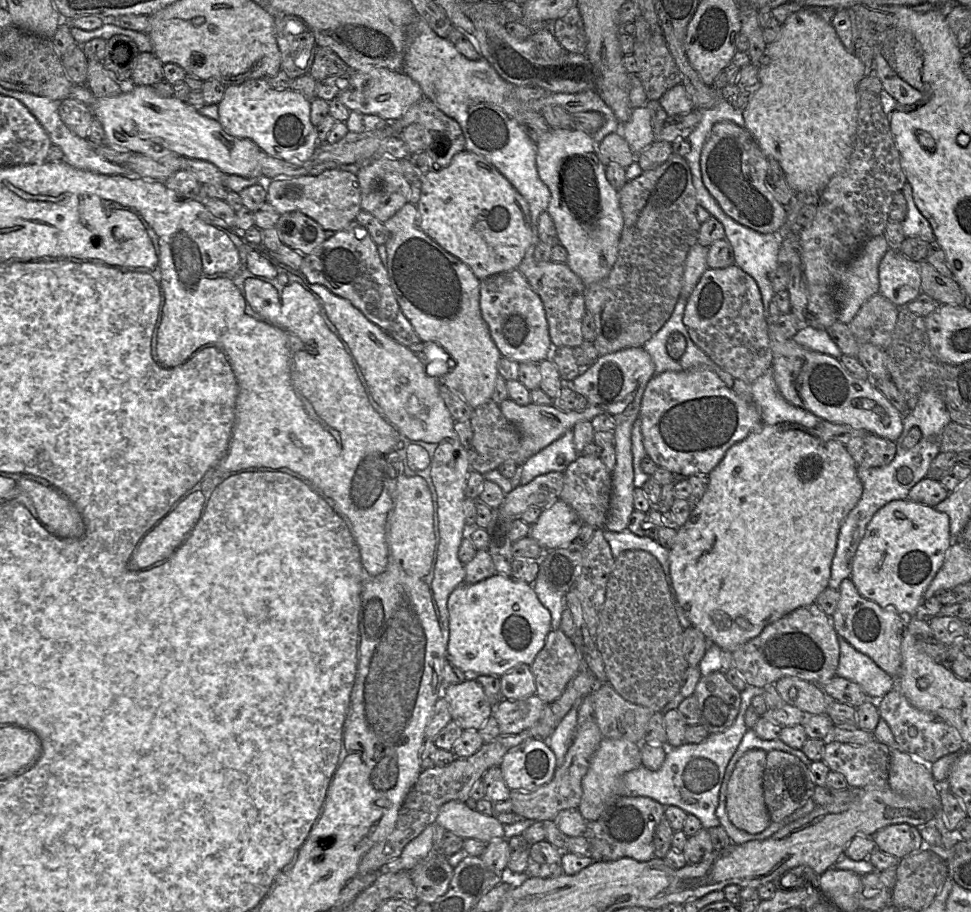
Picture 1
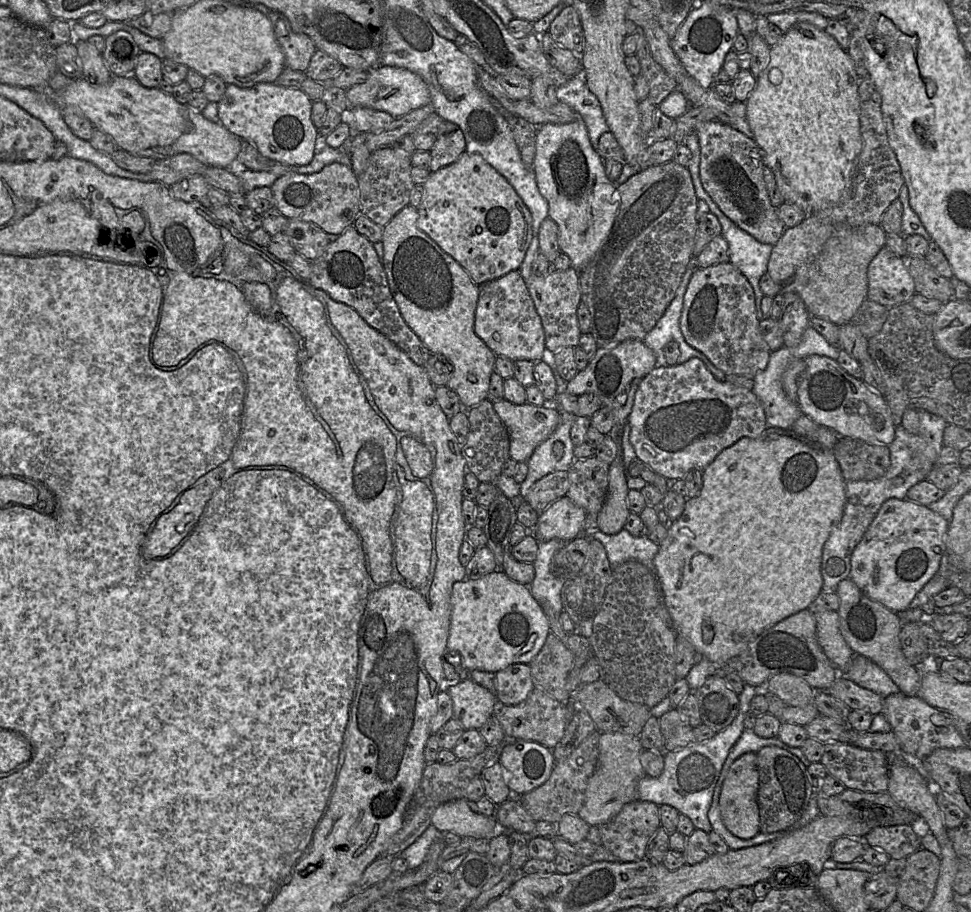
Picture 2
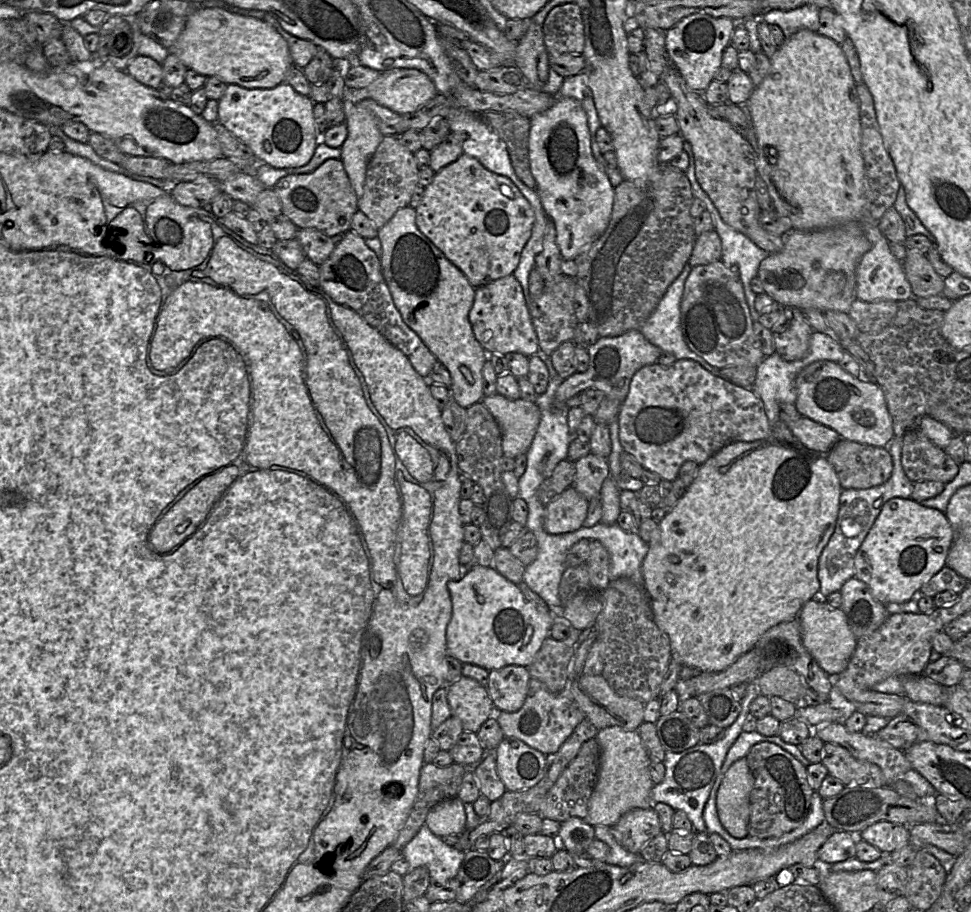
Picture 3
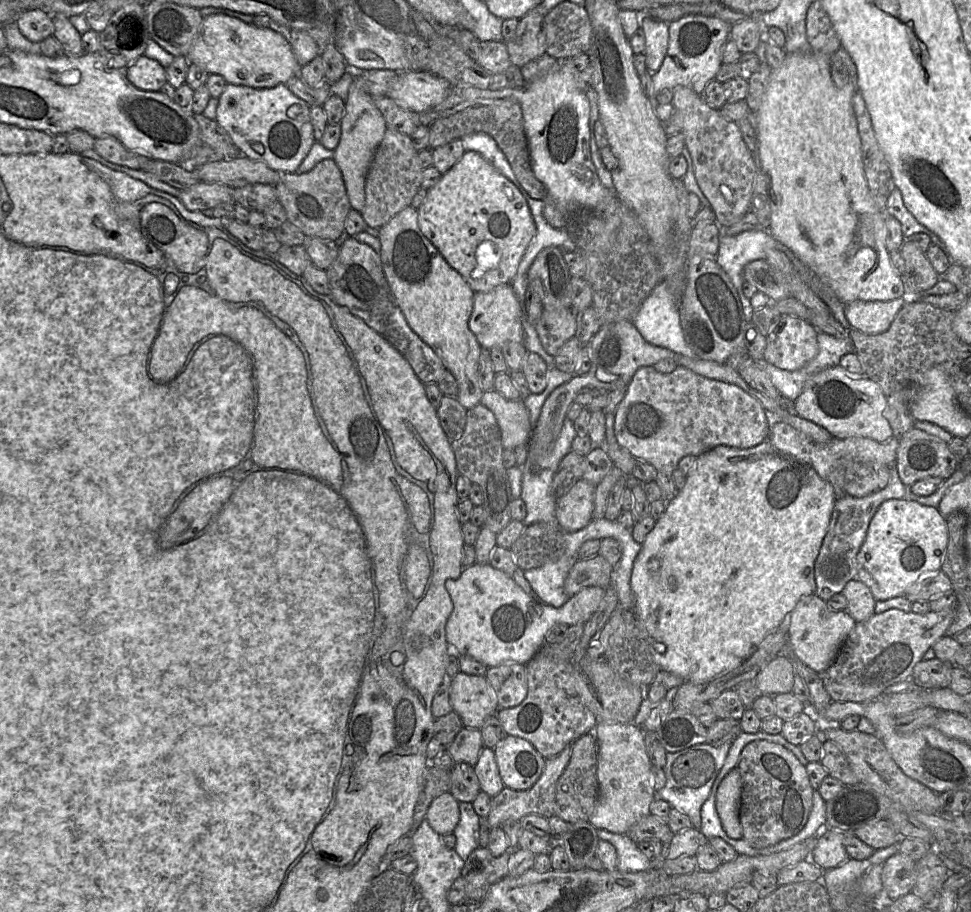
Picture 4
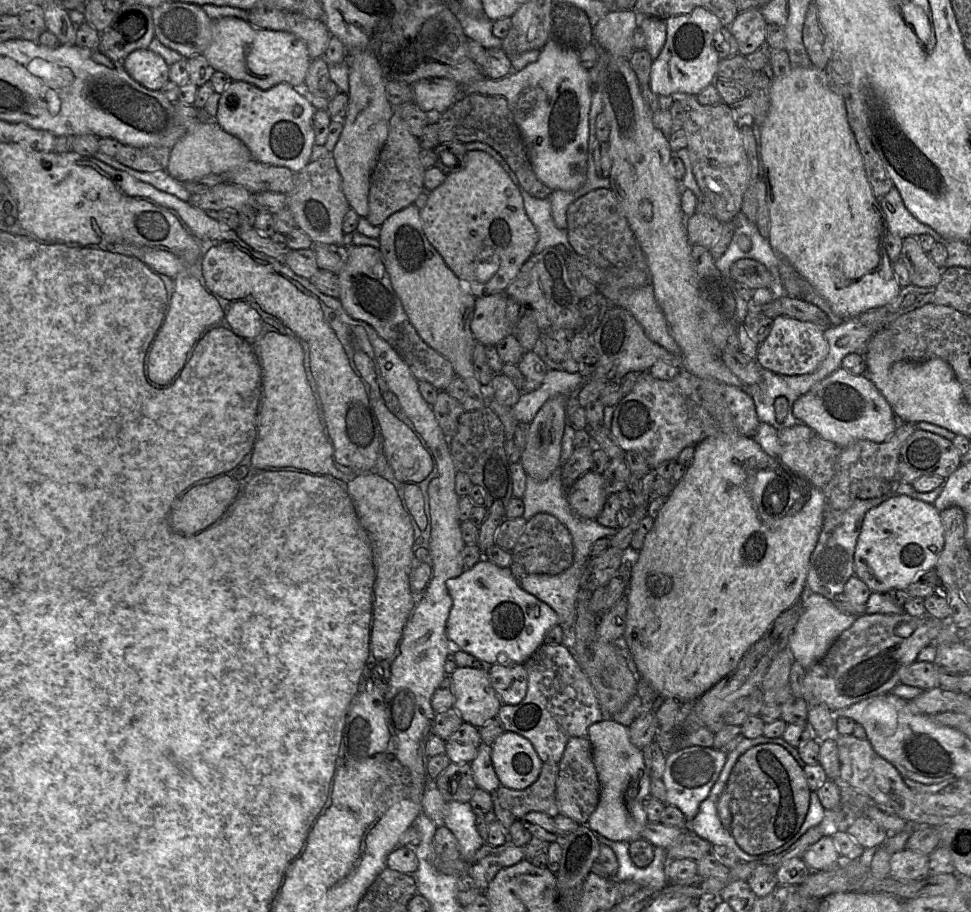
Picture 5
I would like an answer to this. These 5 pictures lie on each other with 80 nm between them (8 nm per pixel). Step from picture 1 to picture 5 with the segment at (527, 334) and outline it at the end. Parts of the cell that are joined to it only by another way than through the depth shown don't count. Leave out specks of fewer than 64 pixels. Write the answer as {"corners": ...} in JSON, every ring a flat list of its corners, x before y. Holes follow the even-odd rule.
{"corners":[[505,292,476,298,470,329,477,342,484,346,496,346,506,336,513,334,506,316,507,301]]}

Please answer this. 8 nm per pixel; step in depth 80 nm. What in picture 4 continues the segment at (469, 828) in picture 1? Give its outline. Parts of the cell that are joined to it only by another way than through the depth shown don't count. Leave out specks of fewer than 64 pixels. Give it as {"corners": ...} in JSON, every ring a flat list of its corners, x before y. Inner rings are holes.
{"corners":[[449,792,433,799,426,813,426,820,439,835,451,834,459,819,459,801]]}

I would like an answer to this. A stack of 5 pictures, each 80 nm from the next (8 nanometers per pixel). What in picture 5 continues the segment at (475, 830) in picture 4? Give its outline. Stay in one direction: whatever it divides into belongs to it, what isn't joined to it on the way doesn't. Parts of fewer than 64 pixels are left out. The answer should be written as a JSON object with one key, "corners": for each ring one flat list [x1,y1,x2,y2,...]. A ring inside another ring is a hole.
{"corners":[[449,802,444,825,455,836,462,859,470,862,486,842,476,828,476,814,469,802]]}

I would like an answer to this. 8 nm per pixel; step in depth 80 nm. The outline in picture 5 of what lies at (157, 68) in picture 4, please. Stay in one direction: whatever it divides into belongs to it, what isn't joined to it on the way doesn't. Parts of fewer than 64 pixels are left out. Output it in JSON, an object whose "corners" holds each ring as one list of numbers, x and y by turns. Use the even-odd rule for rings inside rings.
{"corners":[[149,48,132,51,122,63,135,81,150,90,161,91,170,81,169,66]]}

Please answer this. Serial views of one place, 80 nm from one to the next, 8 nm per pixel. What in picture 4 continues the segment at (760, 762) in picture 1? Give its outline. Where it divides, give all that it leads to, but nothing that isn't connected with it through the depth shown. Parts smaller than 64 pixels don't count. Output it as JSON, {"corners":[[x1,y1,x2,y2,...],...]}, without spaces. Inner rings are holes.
{"corners":[[737,767,722,780,716,793,715,807,725,833,732,839,742,839,739,812,742,778]]}

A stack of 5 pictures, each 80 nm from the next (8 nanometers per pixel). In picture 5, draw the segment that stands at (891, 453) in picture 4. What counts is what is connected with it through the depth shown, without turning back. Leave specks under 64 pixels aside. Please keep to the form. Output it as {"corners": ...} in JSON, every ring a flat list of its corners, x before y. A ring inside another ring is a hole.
{"corners":[[904,422,884,442,856,440,840,446,821,437,807,425,796,425,778,430,781,446,779,459,793,474,821,490,825,497,825,514,843,511,857,498,860,483,867,478,878,478,888,482,898,480,898,460,904,441,917,429,916,423]]}

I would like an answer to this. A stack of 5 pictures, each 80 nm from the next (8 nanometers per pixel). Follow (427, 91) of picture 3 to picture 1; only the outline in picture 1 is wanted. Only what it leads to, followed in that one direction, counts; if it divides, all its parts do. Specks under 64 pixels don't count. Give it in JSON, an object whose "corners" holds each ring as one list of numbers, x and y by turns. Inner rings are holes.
{"corners":[[373,68,369,71,351,71,348,85,336,96,350,111,377,115,391,122,400,118,413,104,424,97,418,83,403,71]]}

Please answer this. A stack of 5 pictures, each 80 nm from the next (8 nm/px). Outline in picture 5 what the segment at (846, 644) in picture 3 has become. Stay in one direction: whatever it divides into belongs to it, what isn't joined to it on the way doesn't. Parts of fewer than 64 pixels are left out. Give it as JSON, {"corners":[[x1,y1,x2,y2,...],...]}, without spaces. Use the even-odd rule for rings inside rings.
{"corners":[[807,587,804,588,800,599,802,613,788,637,787,648,791,651,793,659,807,670,826,655,839,635,853,624,856,616,841,612,831,600,812,593]]}

